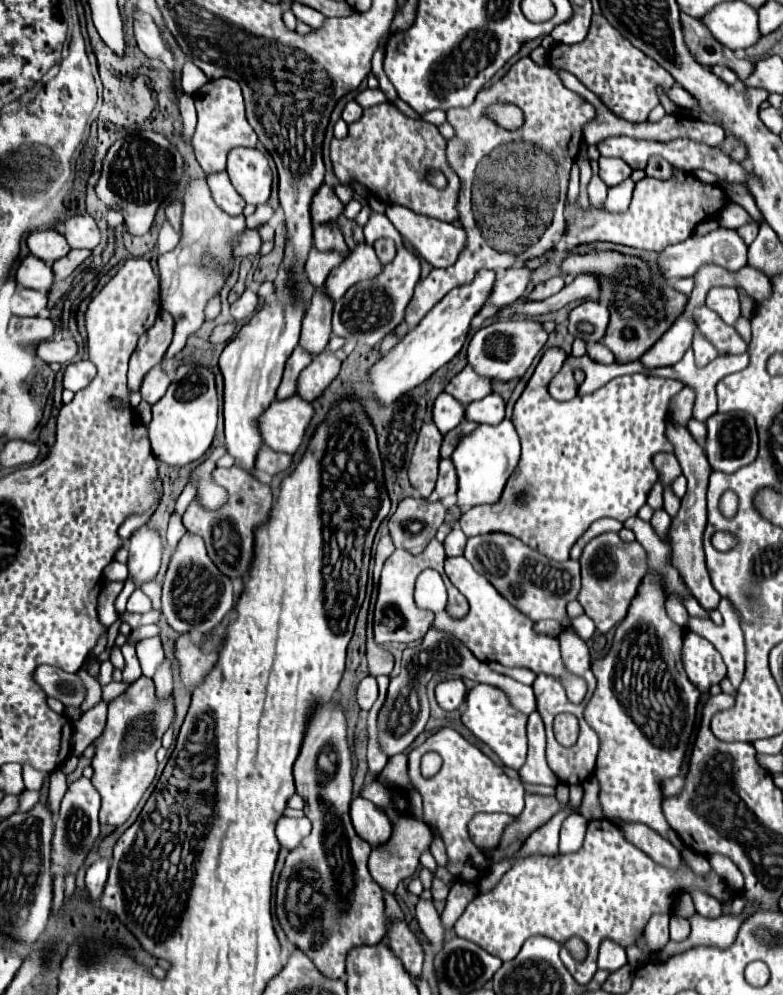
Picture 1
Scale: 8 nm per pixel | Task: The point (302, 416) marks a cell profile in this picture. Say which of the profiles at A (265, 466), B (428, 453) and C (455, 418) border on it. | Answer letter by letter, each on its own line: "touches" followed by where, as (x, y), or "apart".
A: touches (277, 451)
B: apart
C: apart

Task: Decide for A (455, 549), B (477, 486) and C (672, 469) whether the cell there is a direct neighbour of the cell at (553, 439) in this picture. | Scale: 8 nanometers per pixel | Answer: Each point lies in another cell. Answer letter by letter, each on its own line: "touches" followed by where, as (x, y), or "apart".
A: touches (462, 530)
B: touches (513, 470)
C: touches (654, 463)

